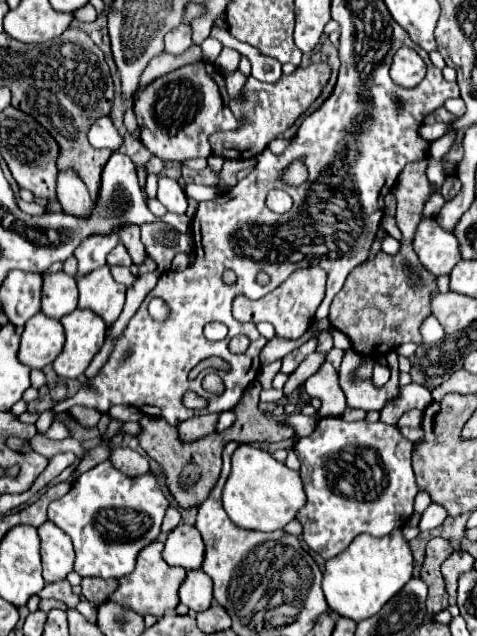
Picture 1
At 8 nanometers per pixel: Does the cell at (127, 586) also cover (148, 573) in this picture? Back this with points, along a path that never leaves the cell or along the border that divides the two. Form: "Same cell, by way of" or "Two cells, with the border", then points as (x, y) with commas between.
Same cell, by way of (145, 571)

